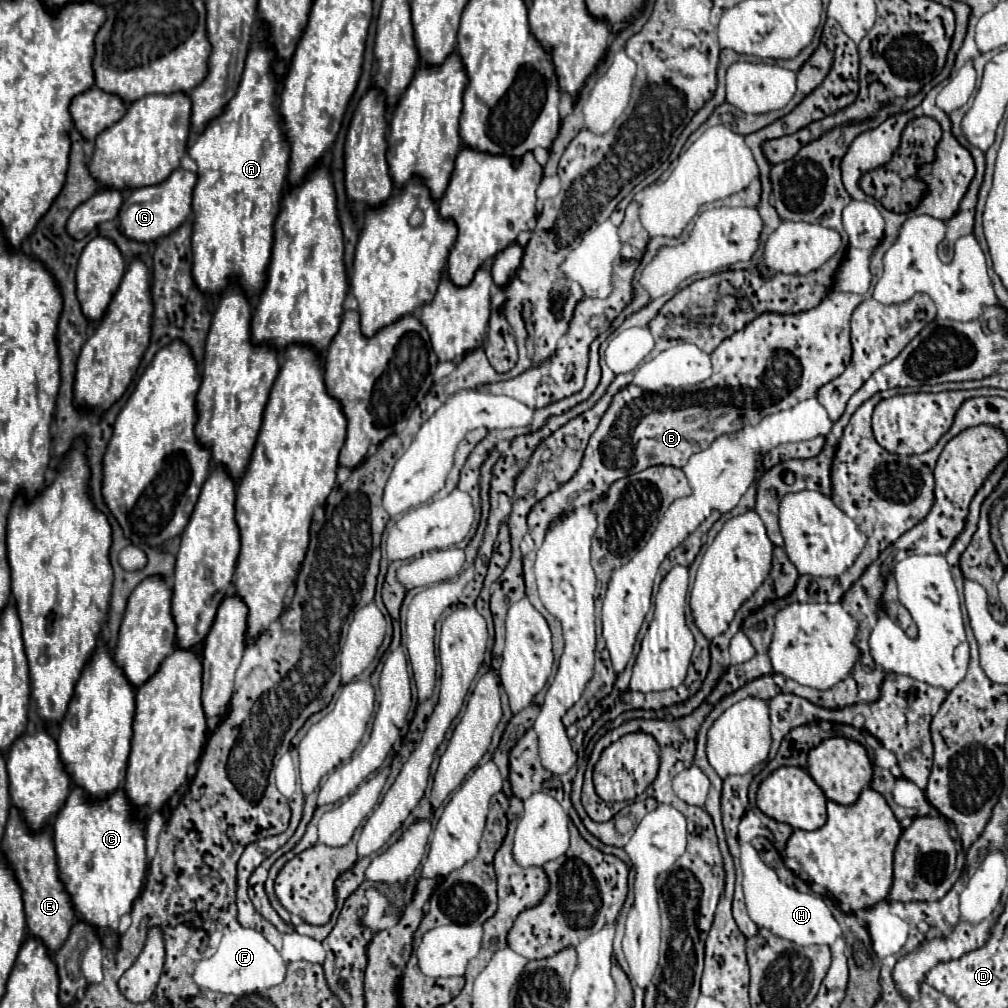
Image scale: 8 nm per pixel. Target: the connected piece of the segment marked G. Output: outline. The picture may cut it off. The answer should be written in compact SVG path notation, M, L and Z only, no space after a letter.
M174 169L170 173L170 177L158 185L148 185L148 187L140 187L140 189L132 189L124 203L122 209L118 213L118 225L120 231L128 237L132 237L134 241L156 241L168 233L172 233L174 229L178 229L184 219L190 215L192 211L192 193L196 187L198 175L186 169Z

